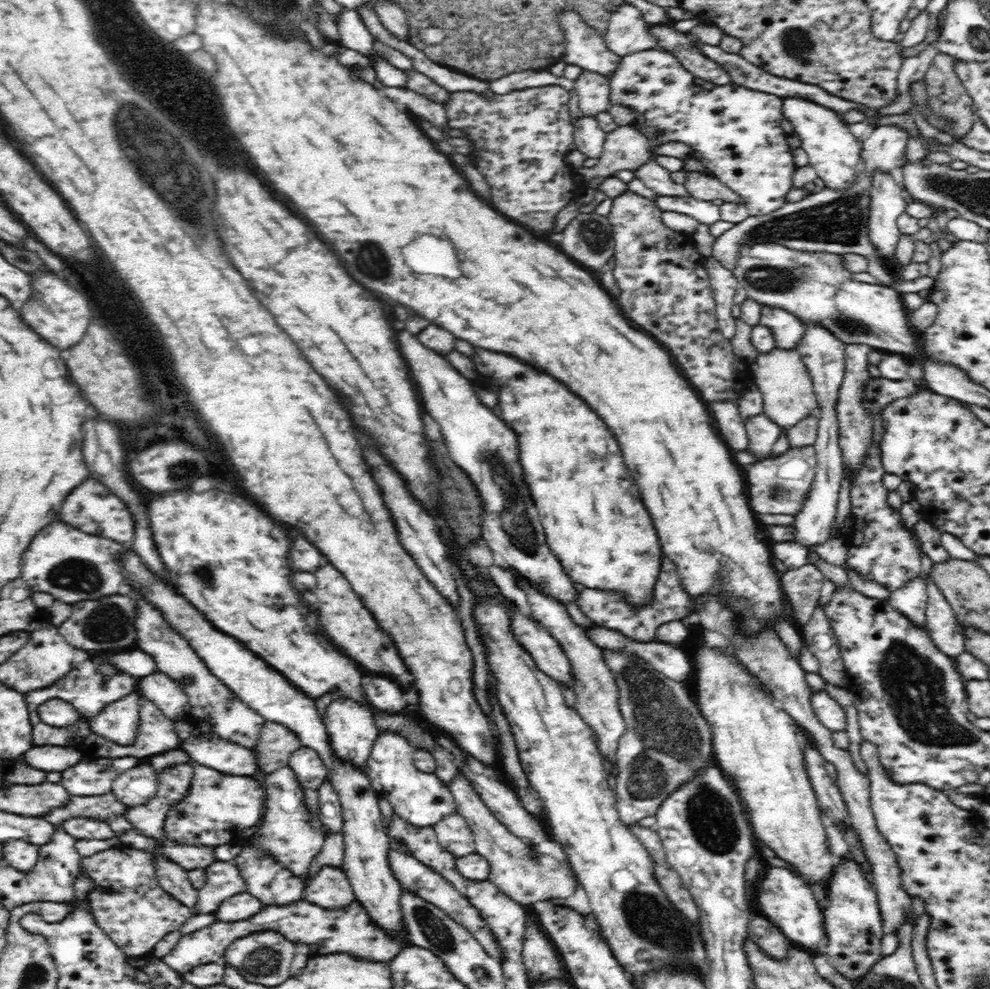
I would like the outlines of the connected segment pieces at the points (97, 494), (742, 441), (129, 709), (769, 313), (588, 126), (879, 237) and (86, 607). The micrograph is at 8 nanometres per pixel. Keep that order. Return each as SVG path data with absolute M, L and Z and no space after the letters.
M86 480L74 492L70 492L70 496L66 498L66 502L62 504L58 514L60 514L62 522L72 524L74 528L78 528L82 532L94 536L104 536L126 545L130 545L134 540L135 518L133 518L133 514L128 512L126 504L122 500L118 500L118 496L114 496L110 489L102 486L96 480Z
M724 400L724 402L710 404L708 408L710 408L712 416L714 416L716 428L720 430L720 434L724 436L728 446L734 448L734 450L747 450L749 444L748 435L737 402Z
M136 690L118 702L108 704L104 712L100 712L96 718L90 718L92 732L98 732L100 736L116 744L134 744L138 730L140 697L140 692Z
M762 305L760 325L767 326L772 331L776 347L786 350L795 350L805 331L802 320L795 313L766 305Z
M583 117L574 124L573 142L586 158L599 158L606 133L595 118Z
M874 171L870 187L869 232L871 244L878 256L890 258L896 254L902 235L897 225L898 216L906 213L906 200L900 195L900 186L890 173Z
M113 595L99 598L98 600L82 600L73 603L72 616L62 624L58 630L68 644L82 650L118 650L128 648L136 643L136 599L129 595Z

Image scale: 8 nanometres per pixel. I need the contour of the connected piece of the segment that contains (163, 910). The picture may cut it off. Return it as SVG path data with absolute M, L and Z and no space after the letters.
M125 844L81 857L81 872L95 884L86 898L89 911L98 927L127 958L152 954L164 936L178 930L178 926L195 915L190 907L182 906L158 884L153 858L154 852L136 850Z

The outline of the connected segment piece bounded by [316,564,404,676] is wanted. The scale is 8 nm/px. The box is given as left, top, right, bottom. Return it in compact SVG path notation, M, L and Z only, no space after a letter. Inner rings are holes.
M328 564L328 566L322 566L322 568L316 570L316 580L318 580L316 594L320 596L318 616L320 616L320 624L326 630L326 636L332 642L336 640L338 646L350 650L350 652L344 652L344 654L350 656L354 662L358 662L366 670L382 672L382 674L390 674L390 676L404 674L404 660L400 658L398 650L394 652L394 646L390 646L390 638L380 634L376 622L372 620L372 612L366 610L366 606L354 594L354 590L346 582L346 578L332 564ZM386 646L388 646L388 650L392 648L392 652L376 652L376 650L386 648Z

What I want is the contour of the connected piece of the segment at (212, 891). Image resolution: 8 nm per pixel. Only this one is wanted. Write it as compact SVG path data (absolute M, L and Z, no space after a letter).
M233 862L212 864L206 868L206 874L208 880L198 892L198 902L193 906L196 914L216 912L226 898L247 891L246 882Z

